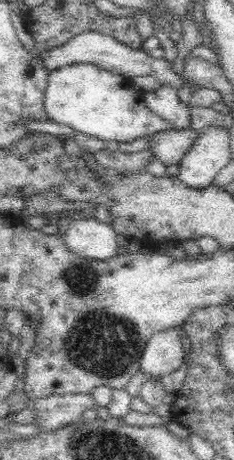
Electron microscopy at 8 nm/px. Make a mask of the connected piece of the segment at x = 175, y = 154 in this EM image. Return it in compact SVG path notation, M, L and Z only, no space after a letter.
M193 128L183 130L169 130L149 136L149 148L155 152L158 158L168 167L171 164L179 164L185 153L193 146L200 136L200 132Z

